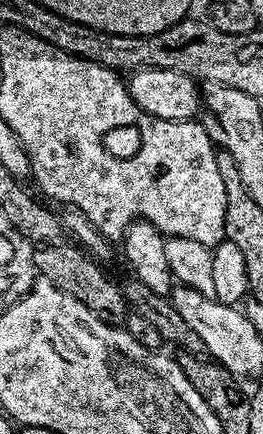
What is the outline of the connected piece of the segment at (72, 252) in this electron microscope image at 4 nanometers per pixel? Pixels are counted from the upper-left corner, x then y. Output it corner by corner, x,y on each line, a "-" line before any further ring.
57,241
40,245
33,250
32,256
37,272
43,278
49,279
58,290
70,293
70,297
82,301
82,305
86,305
86,309
90,309
90,313
94,313
94,317
98,317
98,321
106,321
106,325
111,327
124,327
128,321
130,308
128,302
124,299
121,284
115,283
100,268
103,266
93,256
89,255
83,247
70,241
64,242

